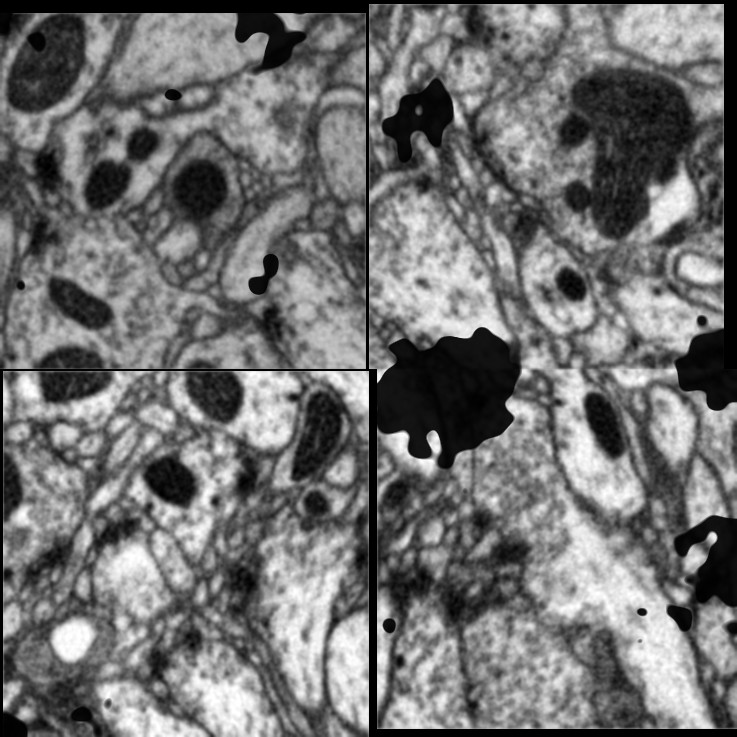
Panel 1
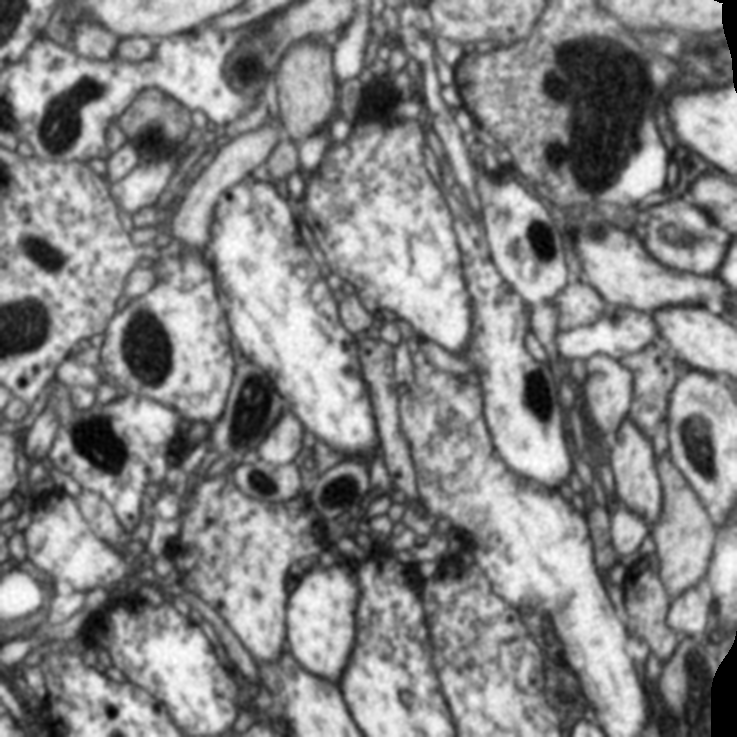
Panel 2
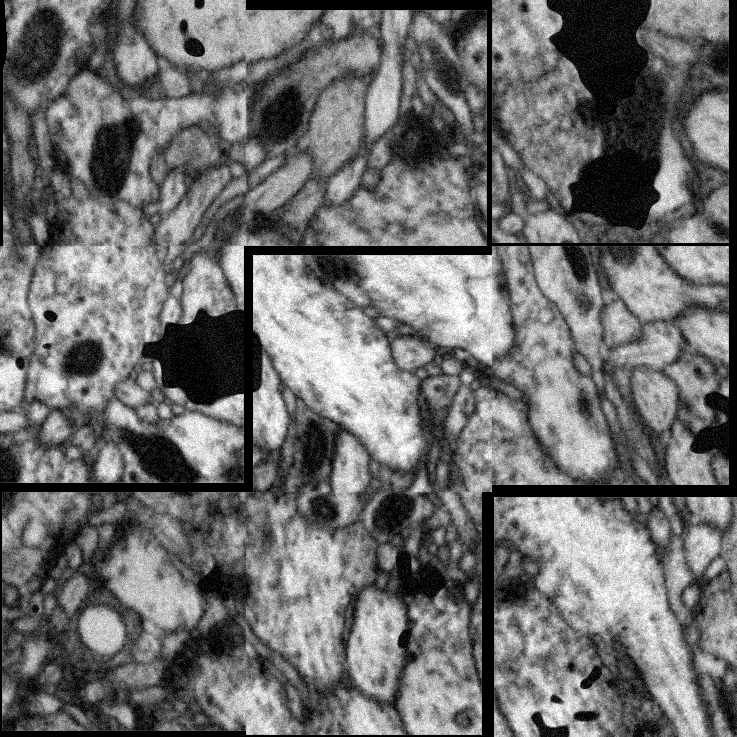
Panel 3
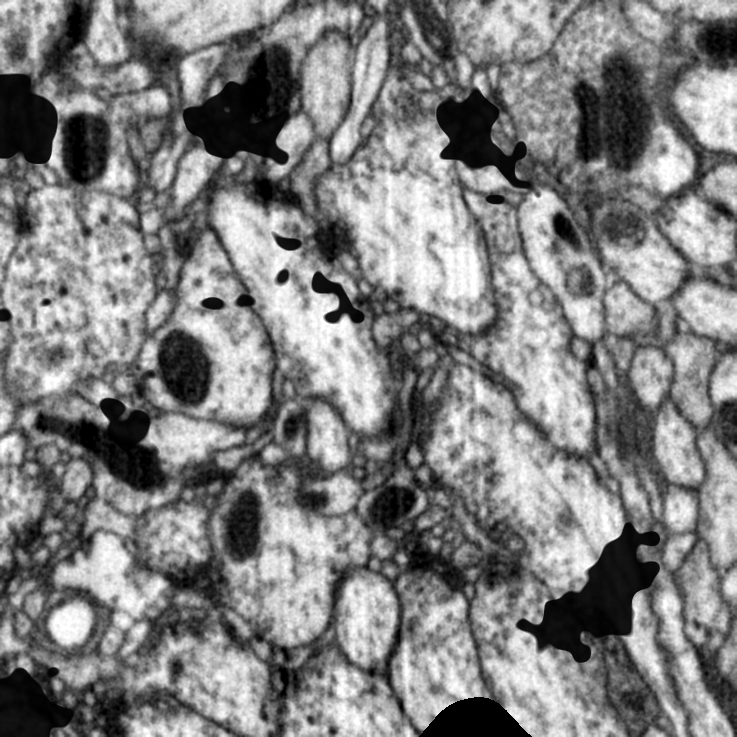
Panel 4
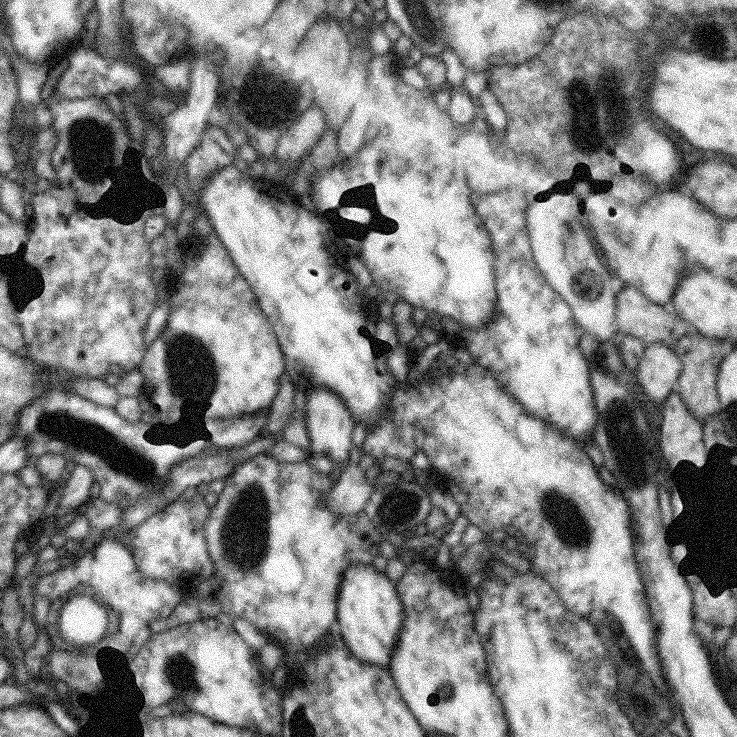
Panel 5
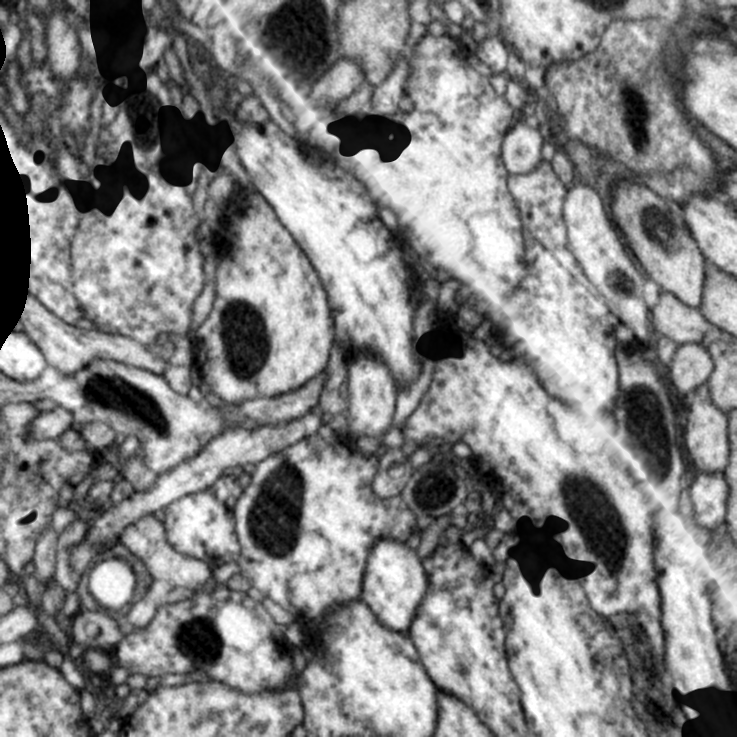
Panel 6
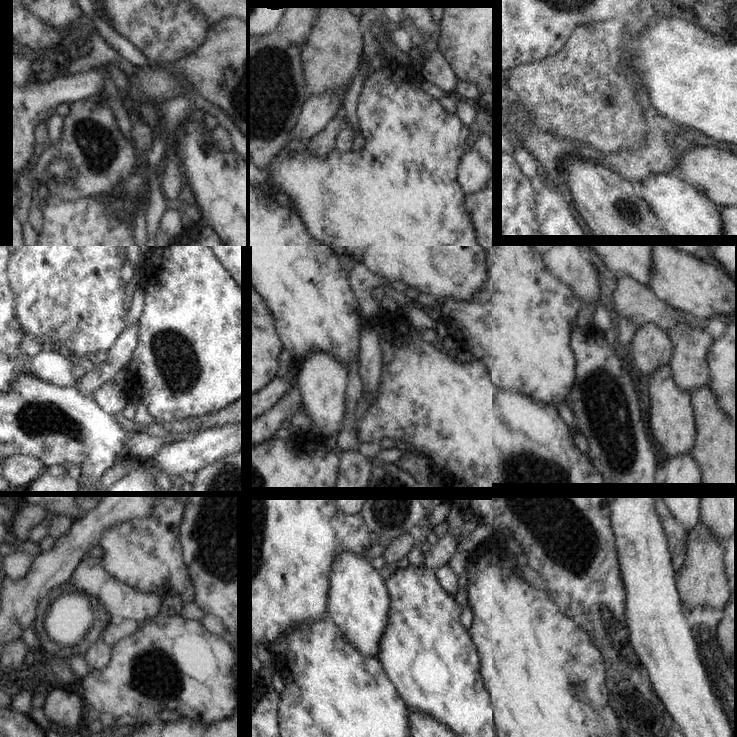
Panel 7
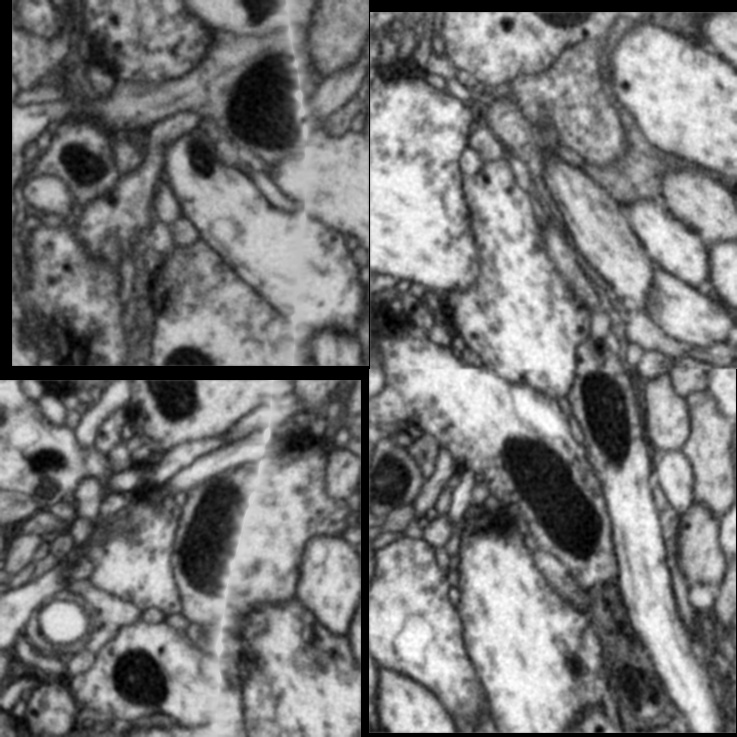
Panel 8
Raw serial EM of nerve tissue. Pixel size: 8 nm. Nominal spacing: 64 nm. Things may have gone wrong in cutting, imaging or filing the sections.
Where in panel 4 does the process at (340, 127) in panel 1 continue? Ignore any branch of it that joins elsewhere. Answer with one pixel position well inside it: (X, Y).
(327, 70)

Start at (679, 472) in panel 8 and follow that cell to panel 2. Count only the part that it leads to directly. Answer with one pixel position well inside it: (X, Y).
(627, 529)

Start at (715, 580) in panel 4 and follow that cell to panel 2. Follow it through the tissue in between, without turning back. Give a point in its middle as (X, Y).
(646, 602)

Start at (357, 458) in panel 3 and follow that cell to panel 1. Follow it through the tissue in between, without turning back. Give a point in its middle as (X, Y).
(343, 471)

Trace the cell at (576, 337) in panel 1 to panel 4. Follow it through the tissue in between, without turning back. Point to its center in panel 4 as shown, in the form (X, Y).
(626, 314)

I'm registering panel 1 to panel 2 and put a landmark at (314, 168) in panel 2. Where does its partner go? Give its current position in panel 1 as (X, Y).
(360, 225)

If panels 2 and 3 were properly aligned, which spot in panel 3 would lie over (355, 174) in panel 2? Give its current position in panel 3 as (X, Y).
(391, 221)

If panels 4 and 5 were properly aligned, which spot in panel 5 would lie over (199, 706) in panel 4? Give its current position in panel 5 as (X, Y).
(207, 709)

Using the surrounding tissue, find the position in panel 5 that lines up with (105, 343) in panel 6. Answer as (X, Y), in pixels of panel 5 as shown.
(51, 372)

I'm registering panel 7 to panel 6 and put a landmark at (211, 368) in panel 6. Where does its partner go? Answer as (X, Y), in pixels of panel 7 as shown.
(145, 390)

